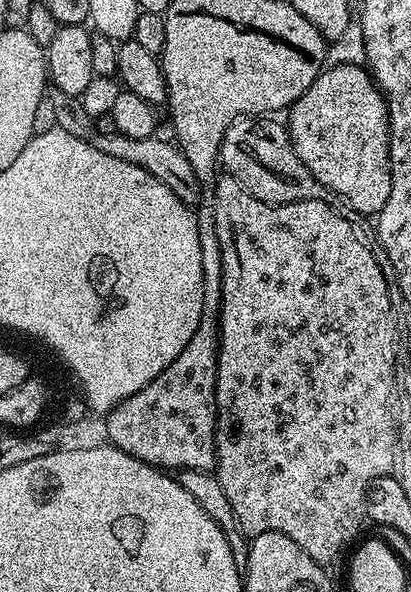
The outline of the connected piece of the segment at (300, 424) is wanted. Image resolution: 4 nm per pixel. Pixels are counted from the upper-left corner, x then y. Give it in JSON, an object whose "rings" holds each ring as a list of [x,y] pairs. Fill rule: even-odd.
{"rings":[[[225,172],[218,177],[217,187],[213,190],[213,207],[215,208],[215,232],[219,232],[219,248],[223,252],[223,288],[221,289],[221,312],[219,315],[219,337],[217,339],[217,431],[215,432],[217,465],[215,473],[219,484],[223,484],[223,492],[227,492],[227,501],[231,503],[231,512],[235,512],[237,527],[240,528],[246,539],[252,540],[263,532],[283,532],[283,536],[291,536],[291,540],[295,540],[295,544],[299,544],[299,548],[303,548],[303,552],[307,552],[307,556],[311,556],[311,560],[322,564],[330,564],[329,562],[335,561],[345,549],[348,551],[358,541],[357,533],[360,532],[361,525],[366,525],[367,522],[365,516],[365,493],[368,492],[370,484],[377,478],[386,477],[395,466],[393,414],[389,411],[389,405],[393,402],[393,391],[395,391],[393,376],[390,373],[393,356],[393,342],[391,340],[393,328],[388,322],[388,299],[385,296],[385,285],[389,283],[390,279],[387,274],[381,271],[381,266],[377,263],[376,256],[365,247],[364,240],[353,231],[352,224],[339,211],[332,210],[332,205],[329,202],[299,200],[298,202],[284,202],[276,206],[270,202],[259,200],[254,194],[248,194],[239,182],[236,182],[228,172]]]}

